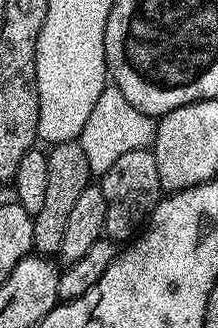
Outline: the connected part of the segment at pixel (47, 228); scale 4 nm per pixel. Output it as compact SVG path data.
M79 142L54 143L47 151L47 193L39 213L33 217L33 251L46 257L60 256L63 236L67 230L67 220L71 208L78 197L91 185L94 173L87 163L87 156Z

